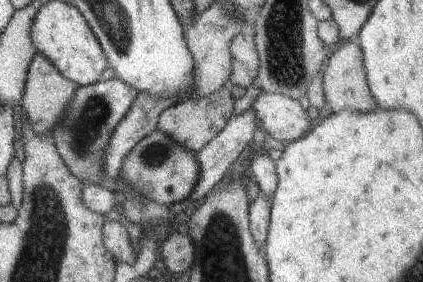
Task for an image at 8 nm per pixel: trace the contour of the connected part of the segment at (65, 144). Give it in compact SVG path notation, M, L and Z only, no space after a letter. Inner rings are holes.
M117 77L113 80L78 87L69 101L65 115L51 132L53 144L66 169L83 184L104 185L104 156L110 143L110 134L132 107L138 92Z

